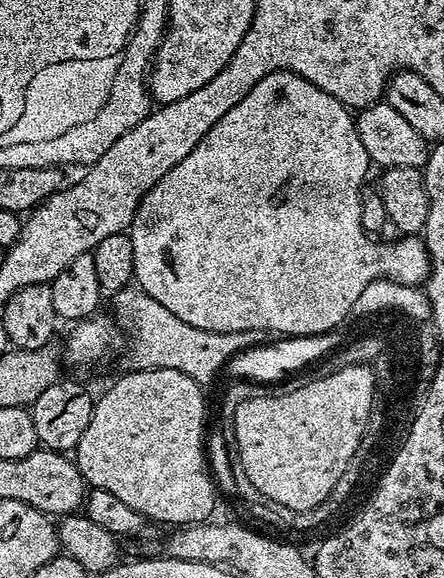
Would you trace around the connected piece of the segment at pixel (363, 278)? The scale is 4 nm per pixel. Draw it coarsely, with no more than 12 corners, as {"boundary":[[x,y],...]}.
{"boundary":[[266,75],[142,199],[134,281],[202,331],[331,333],[416,235],[356,118]]}

